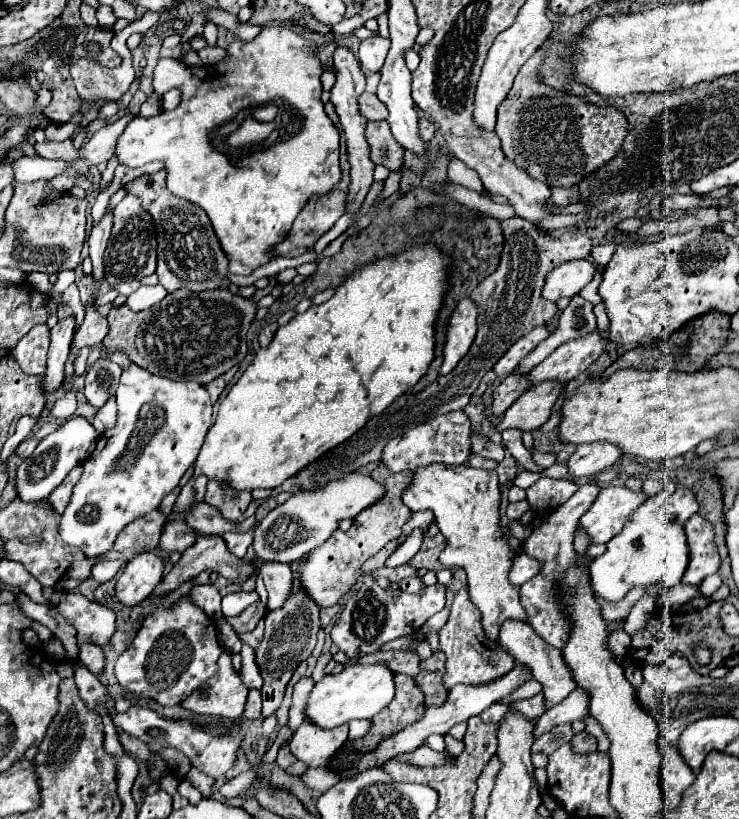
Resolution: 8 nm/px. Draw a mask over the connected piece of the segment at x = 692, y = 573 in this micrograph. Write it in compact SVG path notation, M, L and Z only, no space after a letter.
M694 514L686 524L686 542L688 542L688 570L684 572L682 584L700 584L706 576L716 574L720 568L720 556L714 544L712 524Z

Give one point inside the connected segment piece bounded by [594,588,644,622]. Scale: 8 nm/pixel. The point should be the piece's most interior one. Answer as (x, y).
(610, 611)

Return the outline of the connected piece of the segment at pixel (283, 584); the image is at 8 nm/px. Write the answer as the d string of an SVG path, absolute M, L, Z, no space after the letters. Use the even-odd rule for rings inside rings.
M258 558L254 560L254 566L260 564L258 574L262 576L266 588L268 588L268 610L276 610L280 604L288 600L288 594L292 590L292 580L294 574L288 568L288 564L280 562L260 562Z

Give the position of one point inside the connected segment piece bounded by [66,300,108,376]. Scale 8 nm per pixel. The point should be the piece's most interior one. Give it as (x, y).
(95, 327)

